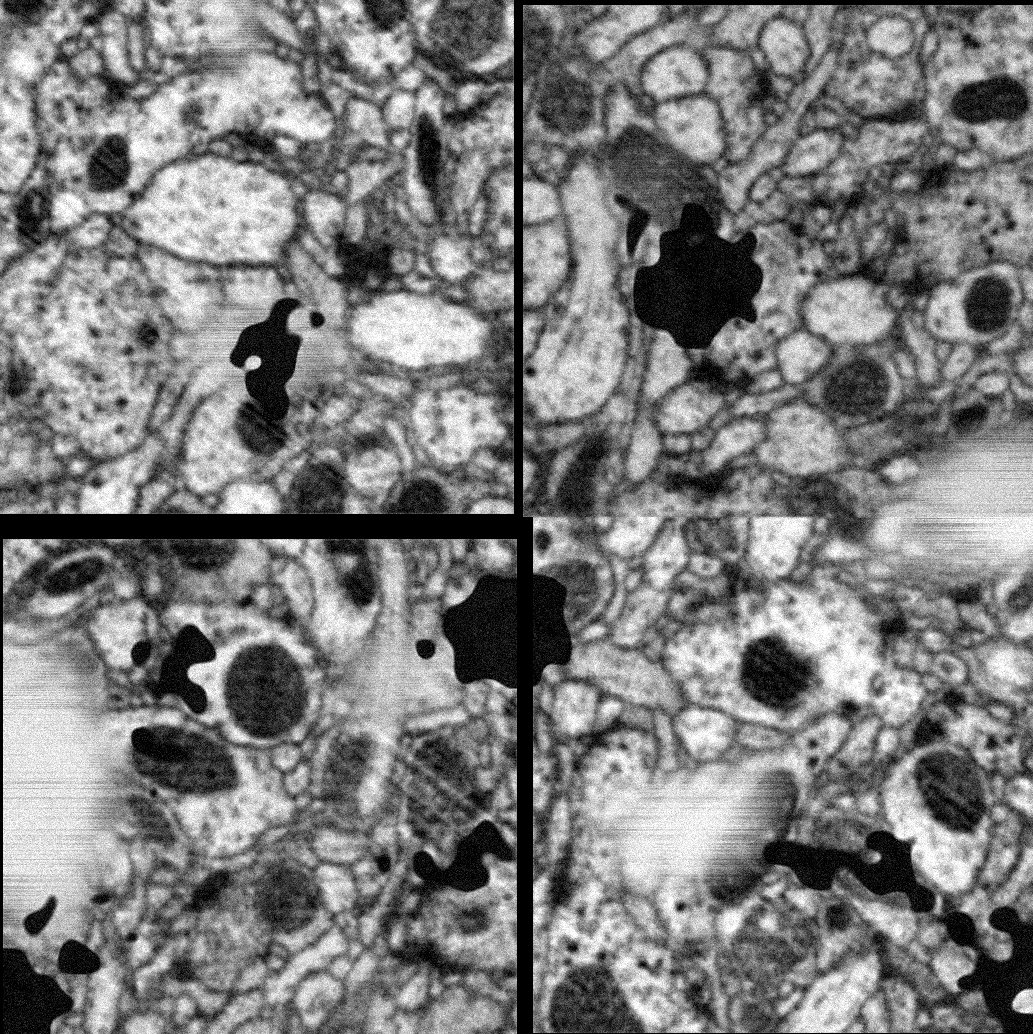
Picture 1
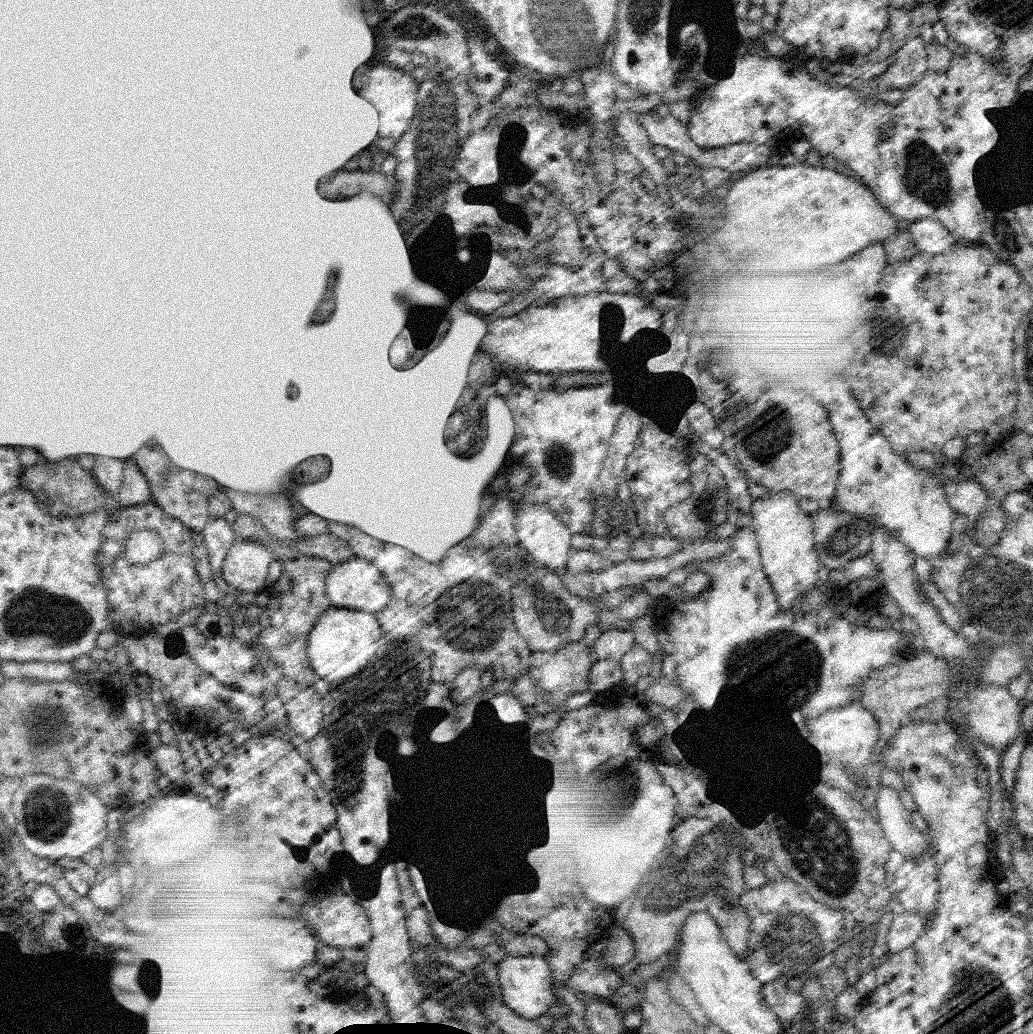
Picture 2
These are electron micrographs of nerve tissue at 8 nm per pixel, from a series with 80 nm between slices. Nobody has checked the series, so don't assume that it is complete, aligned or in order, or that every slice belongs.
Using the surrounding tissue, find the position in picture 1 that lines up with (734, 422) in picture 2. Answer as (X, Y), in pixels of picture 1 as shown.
(295, 419)

